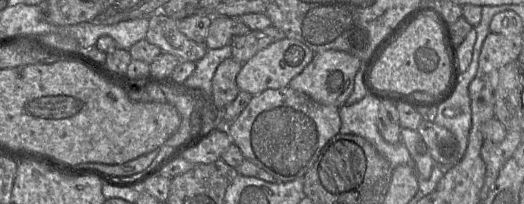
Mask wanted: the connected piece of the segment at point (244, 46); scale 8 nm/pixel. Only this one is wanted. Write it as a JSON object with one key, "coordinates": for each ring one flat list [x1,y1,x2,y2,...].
{"coordinates":[[273,25,263,30,251,30,245,35,236,36,232,39,229,44,232,58,243,65,257,52,285,37,285,33]]}

